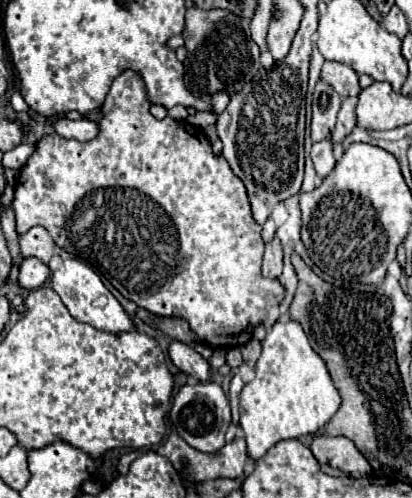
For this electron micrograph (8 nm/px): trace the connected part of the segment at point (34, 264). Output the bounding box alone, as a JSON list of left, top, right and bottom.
[19,258,51,290]

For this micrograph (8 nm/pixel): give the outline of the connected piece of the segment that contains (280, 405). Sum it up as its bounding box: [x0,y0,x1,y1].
[239,320,341,460]

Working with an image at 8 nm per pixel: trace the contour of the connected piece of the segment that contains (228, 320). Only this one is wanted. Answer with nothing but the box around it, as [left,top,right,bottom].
[11,70,285,348]

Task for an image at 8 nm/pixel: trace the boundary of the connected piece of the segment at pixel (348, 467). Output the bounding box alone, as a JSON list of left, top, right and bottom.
[311,436,373,478]

